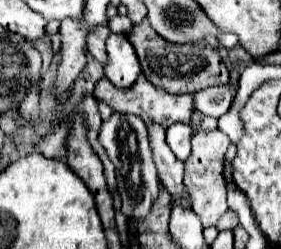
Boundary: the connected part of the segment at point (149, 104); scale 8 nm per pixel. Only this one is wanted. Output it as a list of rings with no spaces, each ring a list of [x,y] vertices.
[[[103,77],[101,81],[97,81],[95,91],[93,91],[97,101],[107,103],[113,111],[119,113],[133,113],[137,117],[141,117],[145,123],[157,123],[161,127],[169,127],[173,123],[189,123],[191,113],[193,113],[193,99],[191,95],[171,95],[167,91],[163,91],[161,87],[155,87],[153,83],[149,83],[145,77],[137,79],[137,83],[129,89],[117,89],[113,83],[109,83],[107,77]]]

